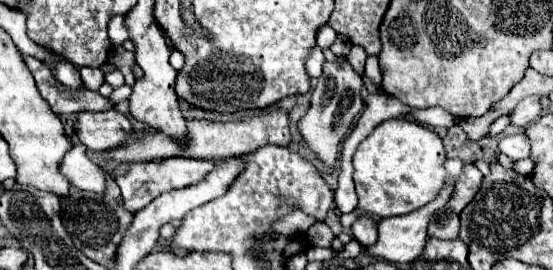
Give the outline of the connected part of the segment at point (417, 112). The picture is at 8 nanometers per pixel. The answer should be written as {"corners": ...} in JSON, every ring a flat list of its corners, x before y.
{"corners":[[429,107,429,109,413,109,411,115,423,123,423,125,431,125,431,127,453,127,457,123,457,117,453,117,451,113,447,113,441,107]]}

